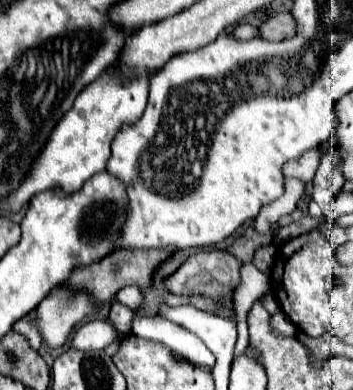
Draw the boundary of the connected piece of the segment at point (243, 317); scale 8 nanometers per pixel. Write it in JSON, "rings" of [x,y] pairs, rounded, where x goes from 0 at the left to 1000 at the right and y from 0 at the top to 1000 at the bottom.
{"rings":[[[694,674],[683,685],[683,731],[677,746],[666,749],[666,792],[671,797],[671,846],[674,867],[666,885],[663,918],[677,913],[700,890],[705,854],[700,813],[717,772],[745,756],[762,741],[768,715],[728,695],[728,685],[717,685],[717,674]]]}

